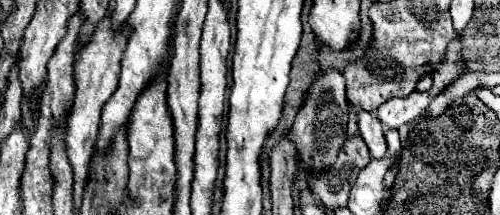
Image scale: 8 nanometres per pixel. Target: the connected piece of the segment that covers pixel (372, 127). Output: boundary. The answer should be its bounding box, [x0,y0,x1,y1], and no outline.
[358,111,386,159]

